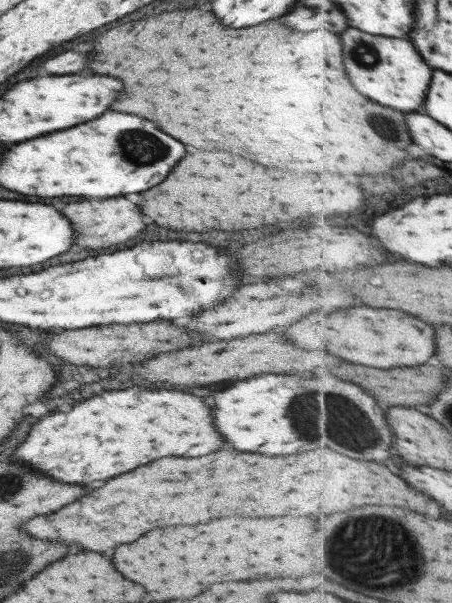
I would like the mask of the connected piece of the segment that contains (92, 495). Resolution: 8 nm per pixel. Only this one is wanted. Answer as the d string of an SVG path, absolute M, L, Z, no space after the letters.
M220 449L206 457L158 459L148 465L136 467L130 473L122 473L118 477L108 479L104 485L86 493L86 497L80 497L78 501L50 515L32 517L24 525L20 525L20 529L36 539L58 541L68 547L76 547L80 551L104 553L116 545L136 541L142 533L150 529L192 527L192 525L208 523L212 519L242 517L244 521L246 519L274 519L276 521L278 517L286 519L292 515L336 513L336 511L348 511L352 507L362 507L362 505L398 505L398 507L410 507L418 513L426 513L428 501L430 497L412 489L402 477L394 475L386 465L370 463L370 461L356 461L332 449L314 449L314 451L290 455L290 457L262 457L254 453L238 453L232 449Z

